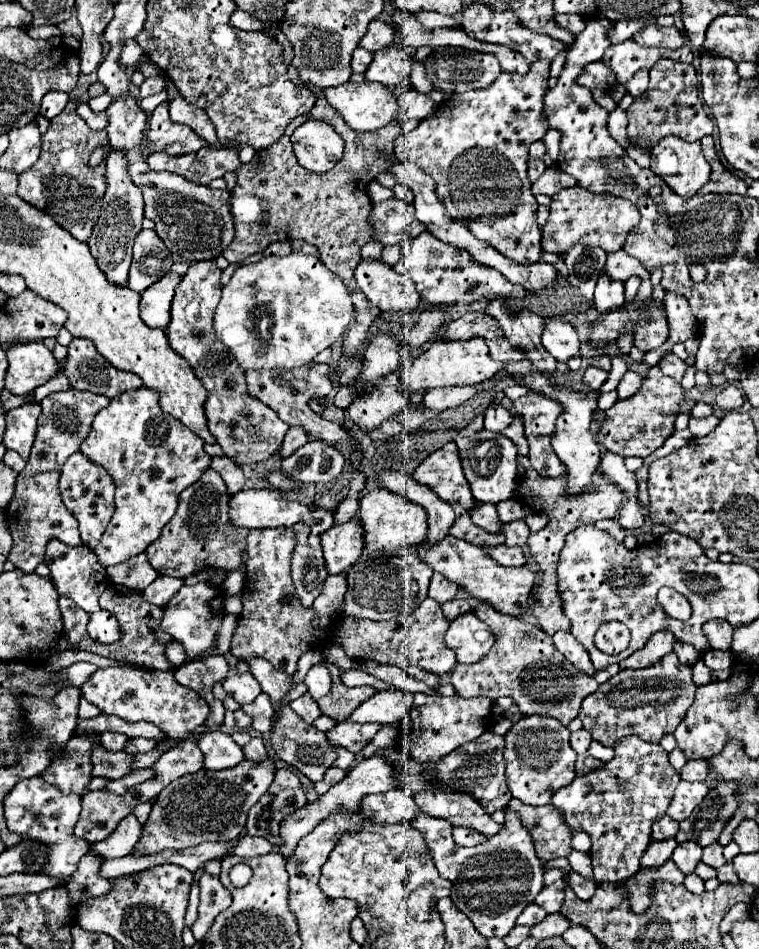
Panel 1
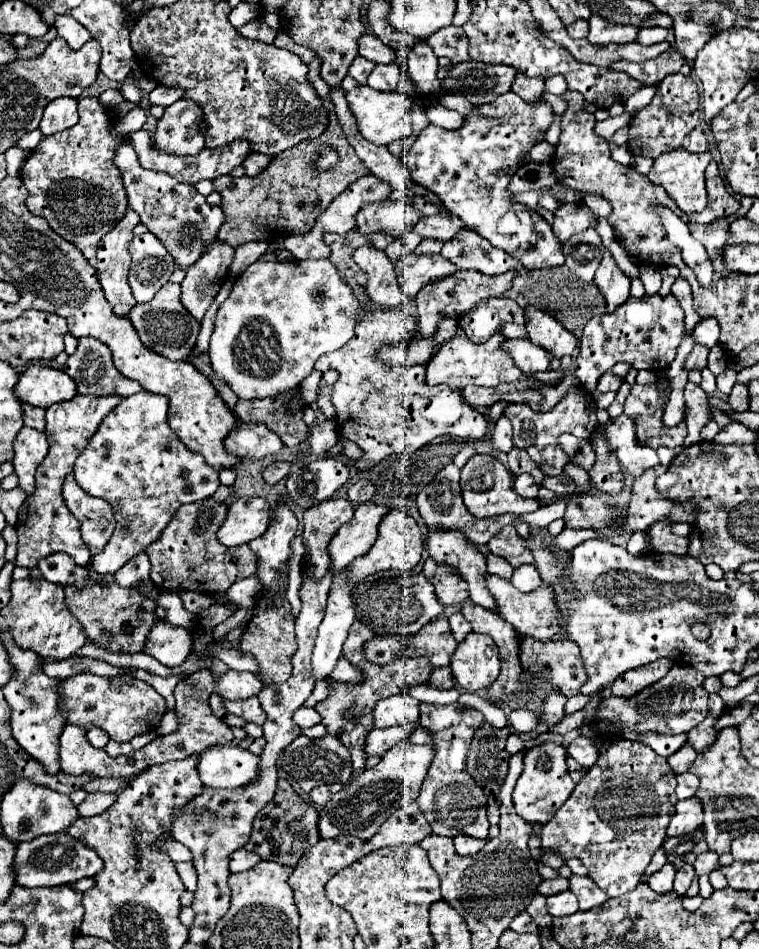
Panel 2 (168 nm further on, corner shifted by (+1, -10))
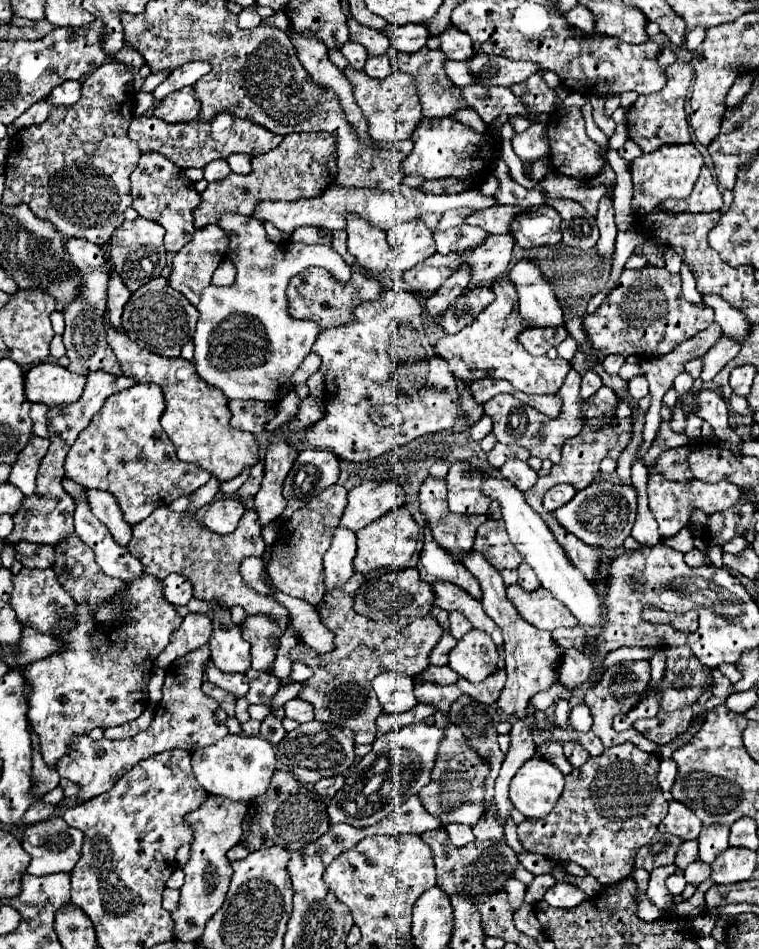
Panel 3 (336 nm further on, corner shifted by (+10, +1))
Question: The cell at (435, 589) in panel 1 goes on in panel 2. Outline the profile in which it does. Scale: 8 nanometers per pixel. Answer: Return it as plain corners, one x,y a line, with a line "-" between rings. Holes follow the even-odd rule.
433,557
425,559
423,575
433,583
435,595
443,605
461,605
469,599
469,591
465,581
453,573
453,569
445,569
445,565
433,561

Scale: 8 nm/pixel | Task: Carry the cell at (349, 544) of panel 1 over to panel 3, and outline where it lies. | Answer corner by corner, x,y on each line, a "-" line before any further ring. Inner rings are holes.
364,482
348,492
348,506
338,526
358,532
372,520
402,504
404,490
398,482

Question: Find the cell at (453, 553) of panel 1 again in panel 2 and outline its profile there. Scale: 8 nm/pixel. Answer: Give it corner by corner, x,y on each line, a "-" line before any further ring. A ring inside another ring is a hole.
487,575
487,587
497,601
499,615
505,621
509,621
519,635
529,635
529,637
535,637
541,641
549,641
551,637
559,635
563,631
563,617
559,613
559,607
555,603
555,591
551,587
539,587
537,591
521,593
509,581
495,577
495,575

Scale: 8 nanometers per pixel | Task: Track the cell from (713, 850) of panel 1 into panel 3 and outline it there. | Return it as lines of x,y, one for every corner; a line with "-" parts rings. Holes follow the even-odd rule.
688,840
684,842
680,848
678,848
678,854
676,854
676,866
678,868
686,868
688,864
696,862
700,856
698,856
698,840

